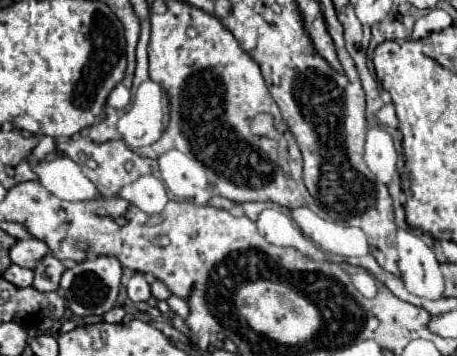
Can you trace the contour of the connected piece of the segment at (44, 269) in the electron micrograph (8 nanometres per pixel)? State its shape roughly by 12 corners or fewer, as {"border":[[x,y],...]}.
{"border":[[54,255],[42,257],[34,269],[32,287],[56,291],[64,263]]}

